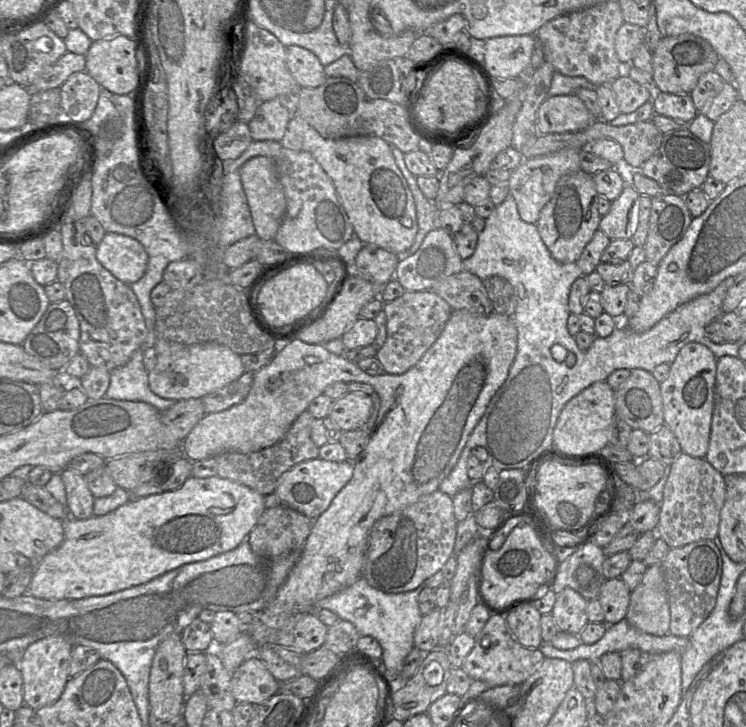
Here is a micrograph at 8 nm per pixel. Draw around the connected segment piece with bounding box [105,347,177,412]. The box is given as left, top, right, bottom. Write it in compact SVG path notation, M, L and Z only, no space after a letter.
M144 347L133 352L129 361L110 371L110 384L105 397L115 400L145 402L159 411L170 409L175 402L159 397L149 387L148 372L143 363Z

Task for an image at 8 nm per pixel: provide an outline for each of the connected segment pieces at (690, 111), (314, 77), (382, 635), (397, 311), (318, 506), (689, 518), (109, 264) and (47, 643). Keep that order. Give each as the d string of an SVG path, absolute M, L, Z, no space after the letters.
M654 91L652 105L655 114L670 117L686 124L689 124L699 113L691 96L687 94Z
M291 45L286 47L286 66L301 88L315 88L326 80L324 67L309 50Z
M359 577L351 586L339 591L329 597L320 600L316 609L327 609L334 612L340 619L351 622L357 629L360 636L371 636L382 646L383 653L381 662L385 667L387 676L396 684L407 680L401 679L401 671L404 659L414 647L414 633L419 626L423 615L418 606L418 596L424 589L423 582L414 590L401 593L385 593L371 586L363 577Z
M406 291L401 297L384 302L383 311L387 318L387 337L376 357L385 373L394 375L403 374L419 362L438 339L453 312L450 305L433 291Z
M320 458L296 464L281 475L274 493L287 506L292 507L309 519L317 519L330 506L340 490L350 481L354 464L350 461L334 462Z
M681 452L671 464L660 504L657 536L670 548L683 547L699 540L713 540L718 536L720 512L726 496L724 476L705 458Z
M106 232L96 246L96 257L116 279L128 285L142 278L148 264L148 253L138 240L114 232Z
M49 636L30 644L18 664L23 679L24 704L34 710L50 705L62 695L70 678L73 646L61 636Z

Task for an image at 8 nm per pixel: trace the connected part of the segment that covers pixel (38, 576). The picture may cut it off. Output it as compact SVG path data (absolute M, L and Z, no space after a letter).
M191 476L175 490L131 499L102 516L84 520L68 516L62 520L63 542L36 566L27 594L48 600L81 599L144 584L184 564L233 550L248 538L265 509L264 496L241 483Z

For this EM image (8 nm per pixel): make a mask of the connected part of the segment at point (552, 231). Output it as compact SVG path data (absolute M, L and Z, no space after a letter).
M578 171L561 177L552 198L540 212L536 226L551 256L559 263L575 263L599 229L598 193L592 176Z

